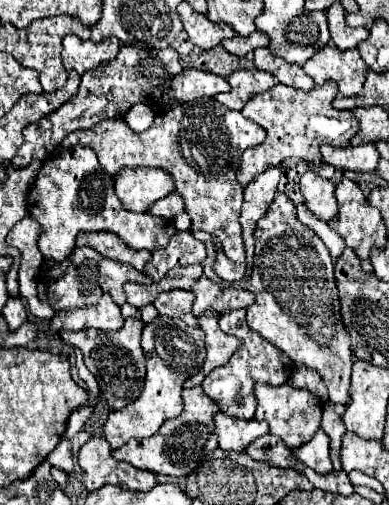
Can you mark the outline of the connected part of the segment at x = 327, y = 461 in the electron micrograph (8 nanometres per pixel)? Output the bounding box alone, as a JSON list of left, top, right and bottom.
[293,428,333,474]

